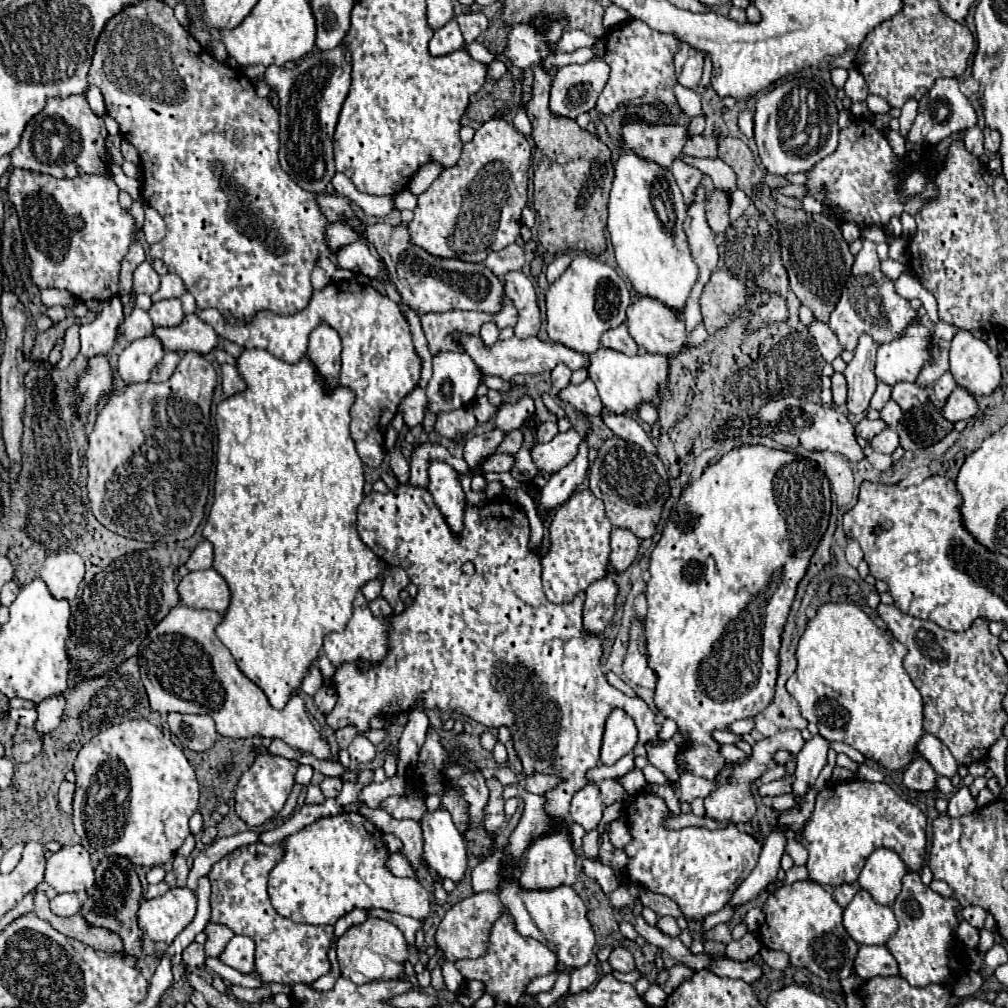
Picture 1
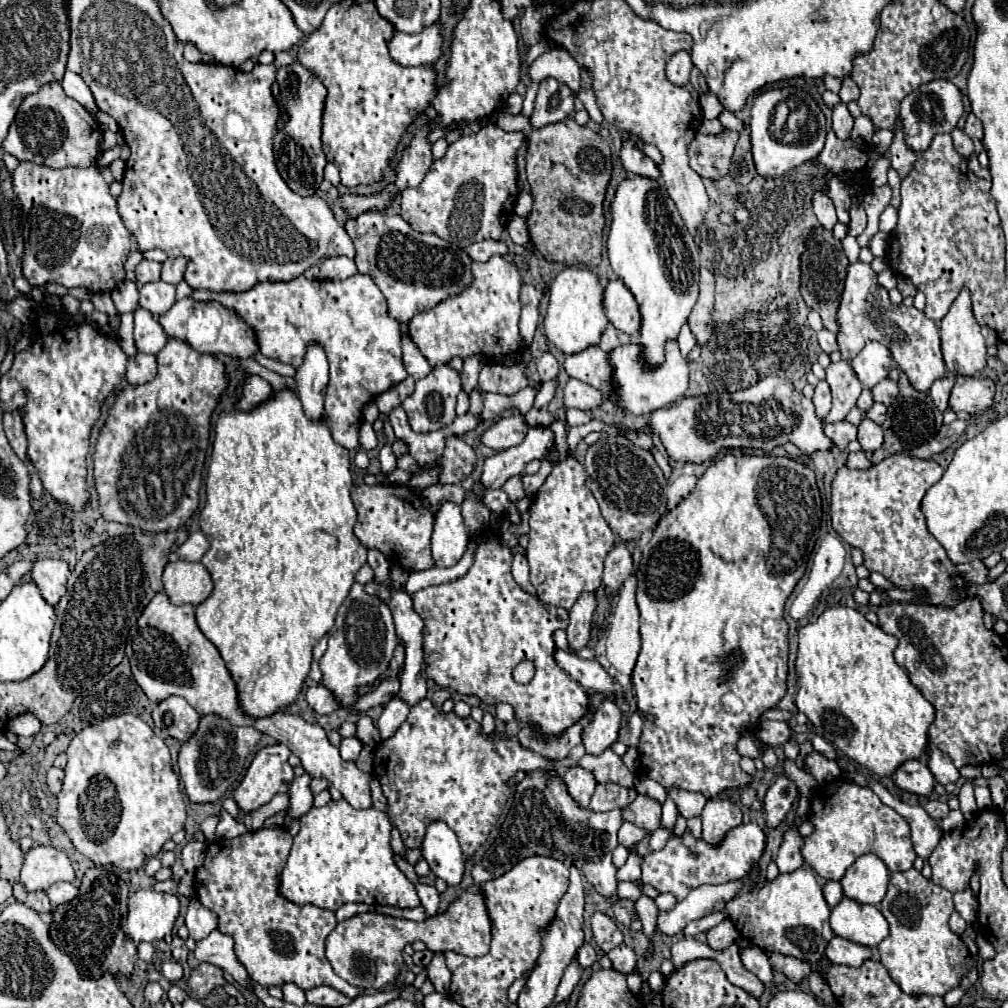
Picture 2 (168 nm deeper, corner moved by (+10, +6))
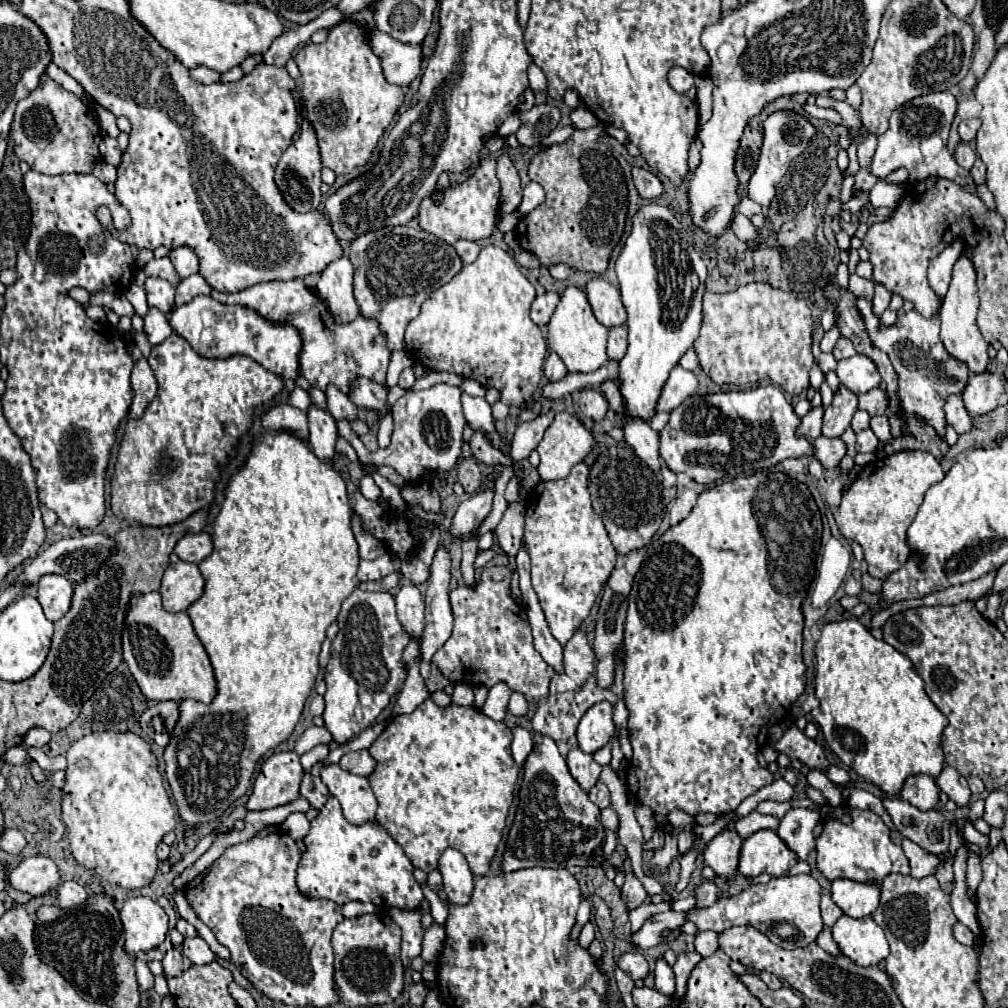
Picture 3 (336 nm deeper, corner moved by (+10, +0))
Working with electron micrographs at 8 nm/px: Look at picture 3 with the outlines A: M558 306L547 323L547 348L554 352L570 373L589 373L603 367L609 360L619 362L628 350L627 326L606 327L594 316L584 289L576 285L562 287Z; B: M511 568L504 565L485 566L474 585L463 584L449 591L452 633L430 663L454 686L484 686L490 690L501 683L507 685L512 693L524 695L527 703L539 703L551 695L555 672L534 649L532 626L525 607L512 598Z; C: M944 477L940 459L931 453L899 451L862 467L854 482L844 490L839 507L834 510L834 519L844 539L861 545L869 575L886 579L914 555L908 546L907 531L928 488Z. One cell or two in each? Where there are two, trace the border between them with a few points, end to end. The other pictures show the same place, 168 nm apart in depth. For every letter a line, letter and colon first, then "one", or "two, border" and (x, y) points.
A: two, border (609, 328), (606, 342), (606, 355), (609, 359)
B: one
C: one

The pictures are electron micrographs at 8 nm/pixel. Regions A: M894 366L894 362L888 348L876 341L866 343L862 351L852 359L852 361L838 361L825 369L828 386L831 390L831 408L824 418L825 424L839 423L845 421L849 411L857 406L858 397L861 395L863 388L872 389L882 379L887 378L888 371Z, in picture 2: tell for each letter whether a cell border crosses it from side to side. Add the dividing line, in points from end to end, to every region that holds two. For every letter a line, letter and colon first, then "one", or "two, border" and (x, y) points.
A: two, border (849, 361), (849, 367), (863, 387)

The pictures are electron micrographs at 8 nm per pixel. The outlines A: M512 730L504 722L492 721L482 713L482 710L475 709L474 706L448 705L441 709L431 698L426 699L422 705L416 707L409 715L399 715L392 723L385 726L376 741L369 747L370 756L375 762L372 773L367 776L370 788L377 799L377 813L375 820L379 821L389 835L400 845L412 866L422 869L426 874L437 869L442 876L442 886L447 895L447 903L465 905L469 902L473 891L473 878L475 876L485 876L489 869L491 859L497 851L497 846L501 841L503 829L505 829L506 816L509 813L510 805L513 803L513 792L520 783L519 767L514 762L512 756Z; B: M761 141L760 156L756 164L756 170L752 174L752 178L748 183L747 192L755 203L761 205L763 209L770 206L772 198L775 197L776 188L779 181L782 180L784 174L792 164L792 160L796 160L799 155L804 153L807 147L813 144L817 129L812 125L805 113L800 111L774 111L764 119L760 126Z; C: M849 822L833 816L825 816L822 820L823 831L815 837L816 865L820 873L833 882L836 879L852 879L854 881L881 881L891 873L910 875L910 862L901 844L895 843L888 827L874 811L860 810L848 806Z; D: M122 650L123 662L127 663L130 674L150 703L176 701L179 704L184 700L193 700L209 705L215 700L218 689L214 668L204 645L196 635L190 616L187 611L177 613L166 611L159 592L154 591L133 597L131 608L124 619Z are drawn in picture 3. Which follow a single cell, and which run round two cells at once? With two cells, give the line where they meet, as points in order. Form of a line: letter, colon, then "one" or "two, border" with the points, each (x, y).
A: two, border (438, 869), (438, 856), (448, 846), (451, 846), (463, 856), (474, 876)
B: one
C: one
D: one

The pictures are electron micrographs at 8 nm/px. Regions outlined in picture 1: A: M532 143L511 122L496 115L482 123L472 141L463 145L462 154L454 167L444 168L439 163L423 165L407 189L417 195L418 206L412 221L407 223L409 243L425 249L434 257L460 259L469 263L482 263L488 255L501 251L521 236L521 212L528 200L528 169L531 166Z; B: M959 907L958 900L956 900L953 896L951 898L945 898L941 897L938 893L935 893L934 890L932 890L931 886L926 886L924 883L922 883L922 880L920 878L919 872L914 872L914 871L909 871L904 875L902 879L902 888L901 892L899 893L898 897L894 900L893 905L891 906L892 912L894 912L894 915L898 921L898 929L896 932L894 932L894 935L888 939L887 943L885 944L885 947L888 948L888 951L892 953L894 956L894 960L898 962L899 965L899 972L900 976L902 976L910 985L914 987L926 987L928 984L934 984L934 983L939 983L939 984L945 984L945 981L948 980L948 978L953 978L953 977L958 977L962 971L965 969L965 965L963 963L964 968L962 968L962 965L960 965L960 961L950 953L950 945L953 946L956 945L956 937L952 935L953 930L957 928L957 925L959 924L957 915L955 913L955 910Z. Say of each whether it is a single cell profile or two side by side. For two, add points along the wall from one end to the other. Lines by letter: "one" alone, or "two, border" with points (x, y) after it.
A: two, border (444, 168), (431, 183), (417, 195)
B: one

